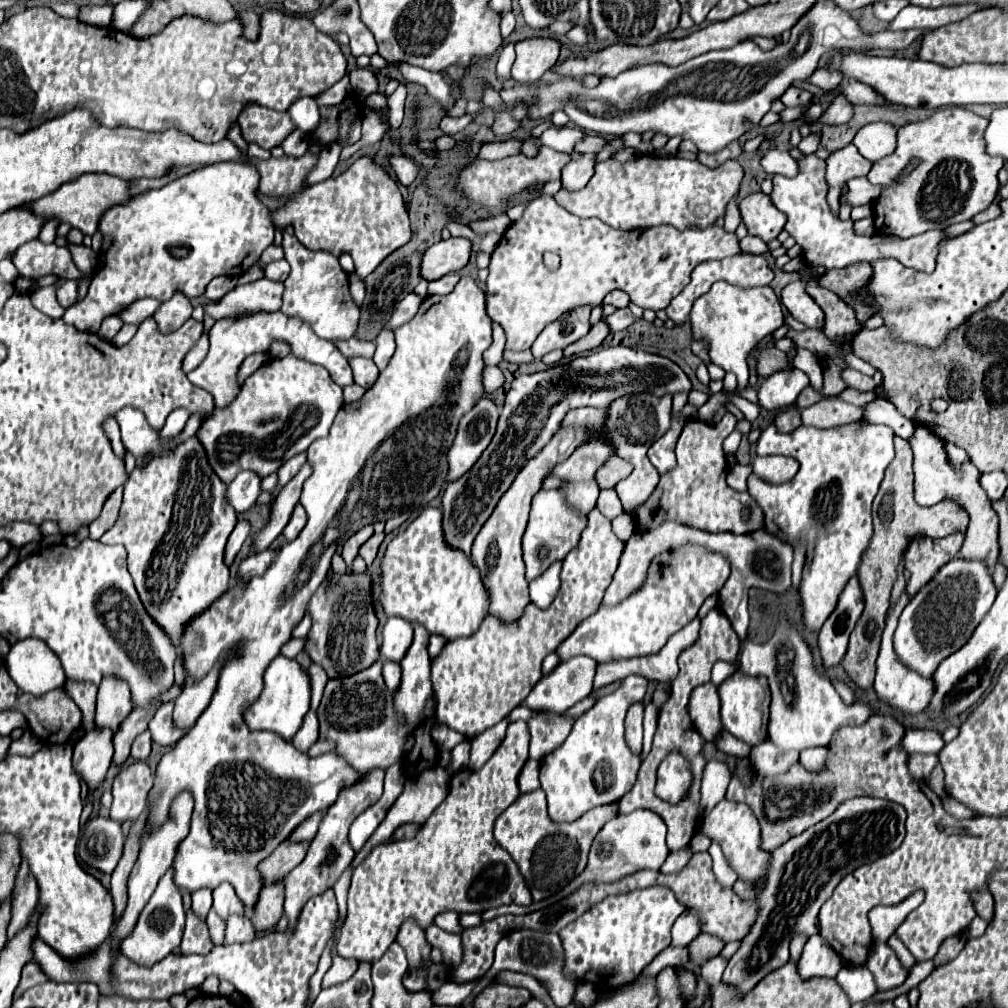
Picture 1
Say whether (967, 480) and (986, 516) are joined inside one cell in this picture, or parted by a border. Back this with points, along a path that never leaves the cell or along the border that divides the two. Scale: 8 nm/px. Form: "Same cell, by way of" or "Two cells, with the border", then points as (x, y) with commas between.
Same cell, by way of (973, 500)

